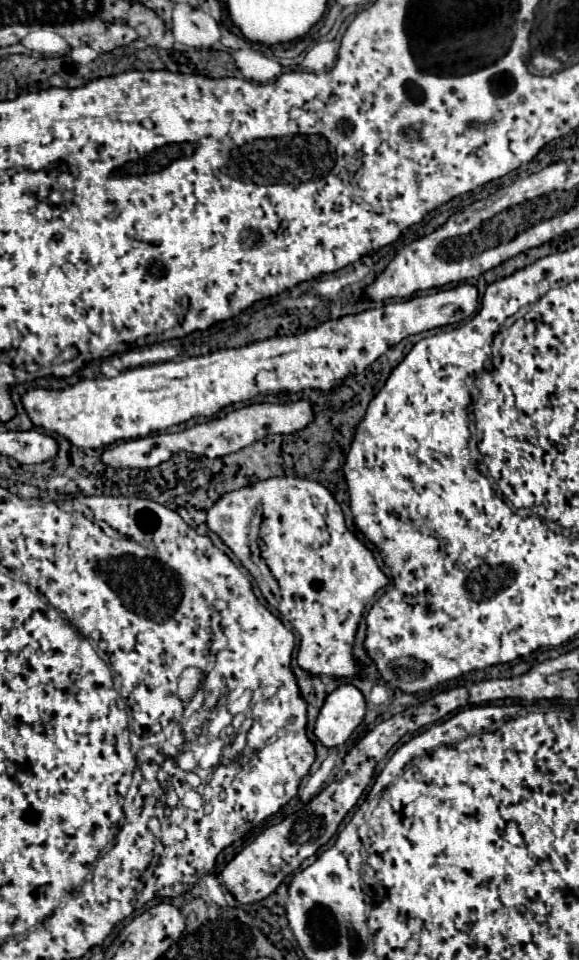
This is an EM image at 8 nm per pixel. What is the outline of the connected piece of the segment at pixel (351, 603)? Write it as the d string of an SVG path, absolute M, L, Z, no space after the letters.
M281 476L281 478L269 478L265 482L257 482L253 486L247 486L245 490L223 494L207 512L209 530L215 532L223 540L223 544L229 546L229 550L249 570L257 568L253 566L251 552L249 552L249 526L255 512L255 504L263 506L261 530L265 532L265 548L261 556L281 588L281 600L277 600L271 594L265 598L281 612L281 616L287 622L291 622L291 626L299 634L301 642L297 664L313 676L321 674L321 676L329 676L331 680L361 676L365 666L353 660L355 634L369 600L377 594L377 590L389 584L389 578L381 572L373 552L351 530L347 530L343 510L335 500L335 496L331 494L331 490L327 490L323 484L313 480Z

